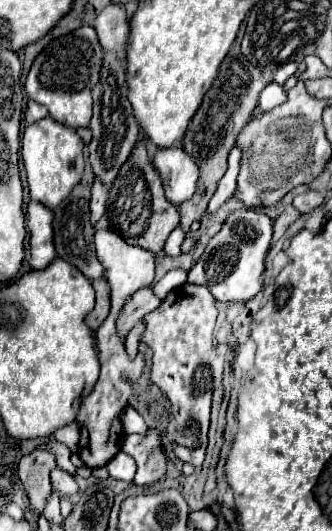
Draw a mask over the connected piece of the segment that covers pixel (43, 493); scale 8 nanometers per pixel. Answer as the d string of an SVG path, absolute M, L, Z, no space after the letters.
M36 448L28 456L20 458L18 474L30 498L34 514L40 514L46 504L46 496L50 494L50 470L56 468L56 456L48 448Z

